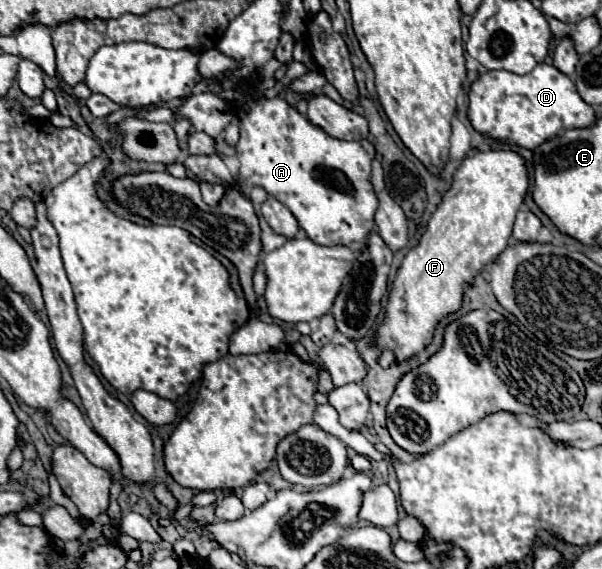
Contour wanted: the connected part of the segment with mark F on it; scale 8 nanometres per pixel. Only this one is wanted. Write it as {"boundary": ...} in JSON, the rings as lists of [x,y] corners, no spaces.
{"boundary":[[[491,149],[491,151],[479,151],[463,159],[463,163],[459,165],[455,173],[455,181],[451,189],[445,193],[443,201],[433,213],[419,245],[405,255],[397,271],[397,279],[391,289],[385,321],[379,327],[379,335],[375,339],[375,343],[381,349],[393,351],[395,359],[401,361],[421,351],[431,341],[433,327],[439,323],[439,319],[445,317],[447,313],[455,313],[461,307],[461,289],[469,285],[469,281],[475,275],[479,275],[481,269],[509,245],[513,221],[525,199],[523,195],[527,193],[527,187],[529,187],[529,173],[527,173],[523,157],[517,151]]]}

